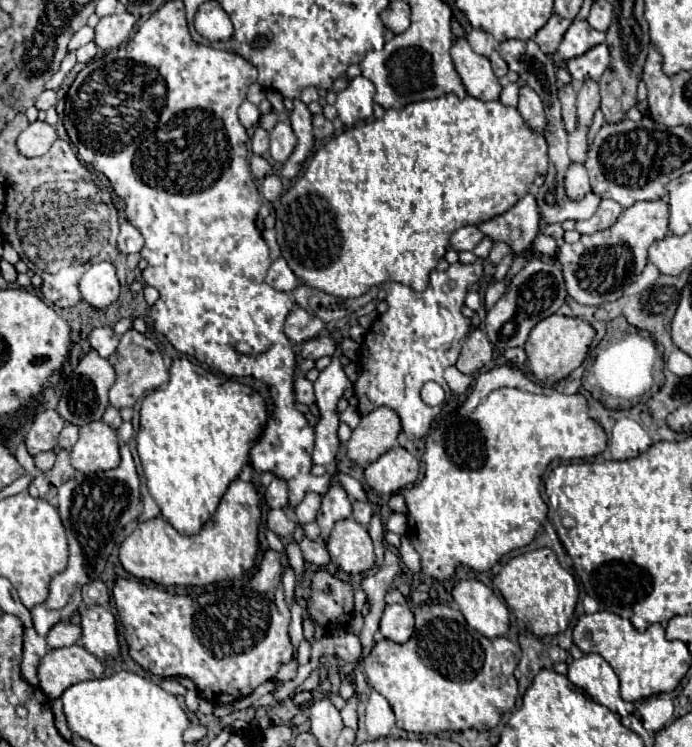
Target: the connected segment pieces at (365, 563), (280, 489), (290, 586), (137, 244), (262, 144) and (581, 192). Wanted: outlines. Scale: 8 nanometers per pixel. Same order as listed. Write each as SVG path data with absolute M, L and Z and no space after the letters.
M344 519L338 521L328 537L328 553L336 567L358 575L374 565L372 539L364 525Z
M274 479L264 493L264 499L270 509L284 509L288 505L288 487L284 479Z
M288 567L288 569L284 571L282 583L284 583L286 601L288 601L288 603L292 603L292 599L294 599L294 585L296 585L296 577L294 577L294 571L292 571L292 567Z
M124 221L120 225L120 235L118 235L118 249L124 255L130 253L138 253L144 247L144 237L140 235L140 231L136 227L132 227L128 221Z
M258 127L252 135L252 151L256 155L264 155L268 151L268 131L264 131L262 127Z
M572 163L568 167L568 173L566 173L566 195L576 201L576 199L582 199L588 191L590 191L590 181L588 181L588 173L584 169L584 165L580 163Z

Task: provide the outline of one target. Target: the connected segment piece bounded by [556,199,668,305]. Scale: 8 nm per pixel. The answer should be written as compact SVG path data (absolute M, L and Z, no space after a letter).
M640 201L620 215L620 219L604 231L582 235L576 243L564 243L556 259L562 265L566 289L572 299L582 305L600 305L622 297L626 287L644 271L648 247L656 239L668 235L668 203L666 201Z

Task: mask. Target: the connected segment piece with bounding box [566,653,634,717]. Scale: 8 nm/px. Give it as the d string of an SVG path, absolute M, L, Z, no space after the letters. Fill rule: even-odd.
M586 653L580 659L572 659L566 677L580 689L584 689L594 701L610 711L626 717L634 713L634 705L622 701L618 677L612 667L596 653Z

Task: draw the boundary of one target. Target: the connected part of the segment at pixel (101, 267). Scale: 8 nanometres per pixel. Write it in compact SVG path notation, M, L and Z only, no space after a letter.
M92 263L80 279L80 293L86 303L96 309L110 307L120 293L120 283L112 263Z

